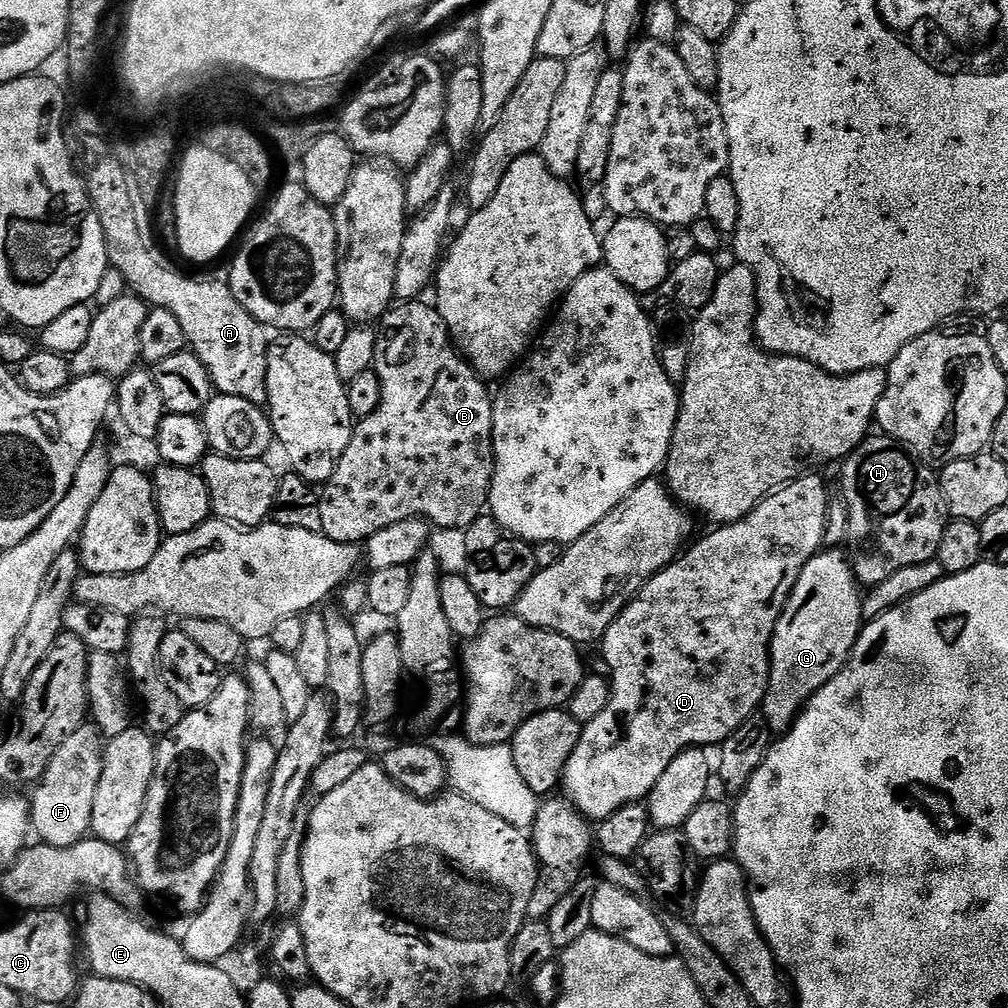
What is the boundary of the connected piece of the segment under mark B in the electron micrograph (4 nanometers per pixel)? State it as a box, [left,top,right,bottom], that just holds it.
[318,302,494,546]

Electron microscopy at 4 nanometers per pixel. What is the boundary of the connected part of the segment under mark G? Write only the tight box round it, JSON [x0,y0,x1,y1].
[762,550,865,730]

